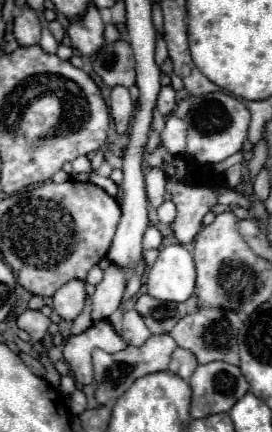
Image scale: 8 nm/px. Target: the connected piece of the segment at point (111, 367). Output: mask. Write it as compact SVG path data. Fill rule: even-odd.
M150 335L148 341L140 347L132 347L128 345L124 351L118 351L114 355L104 353L100 349L96 349L92 353L92 359L96 361L96 399L100 405L112 405L122 393L126 393L126 389L138 379L144 377L148 373L156 373L156 371L166 371L168 363L170 363L170 355L176 349L176 341L170 335Z

